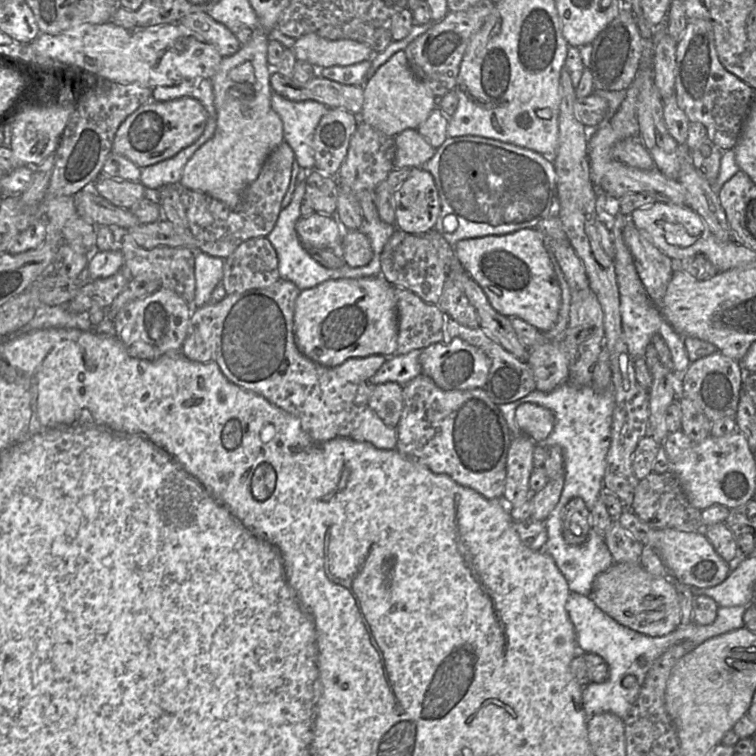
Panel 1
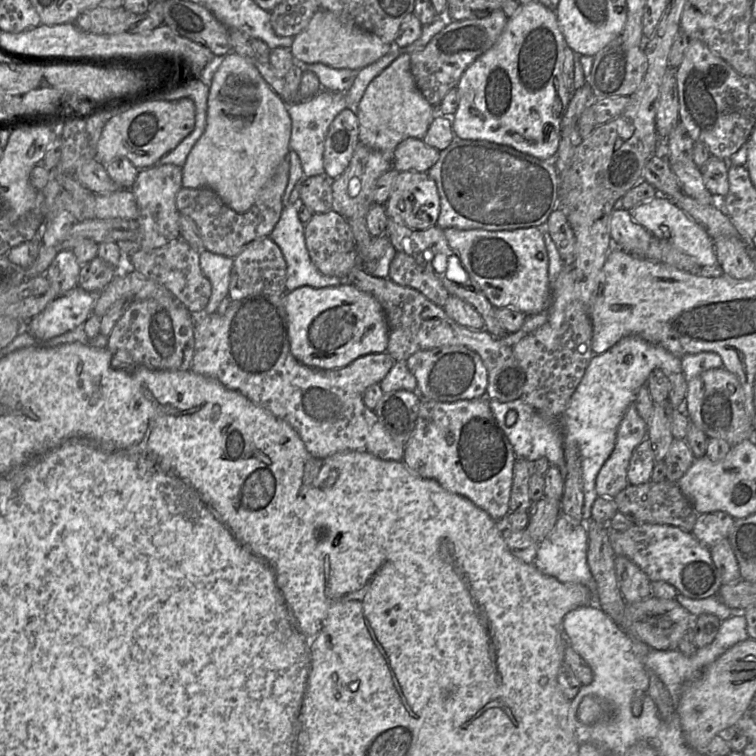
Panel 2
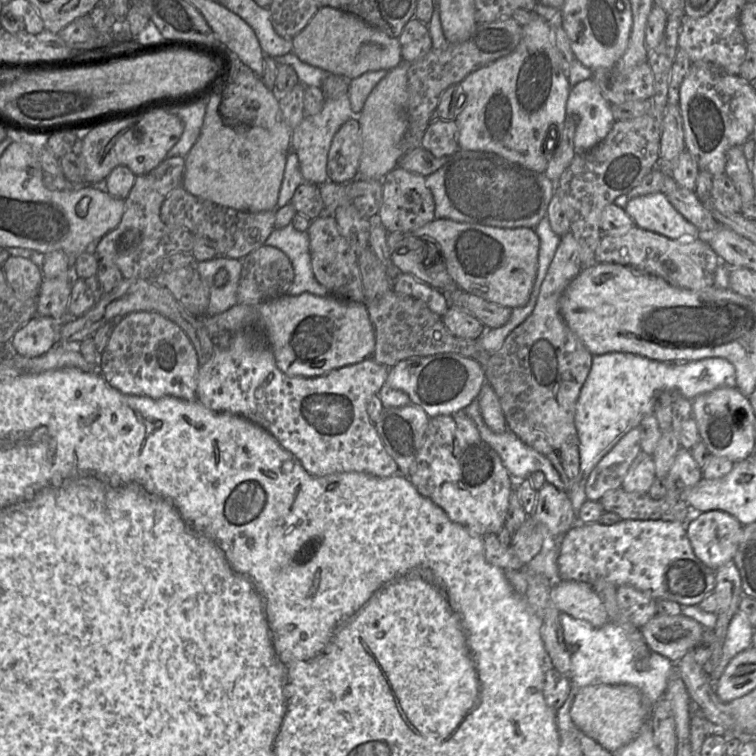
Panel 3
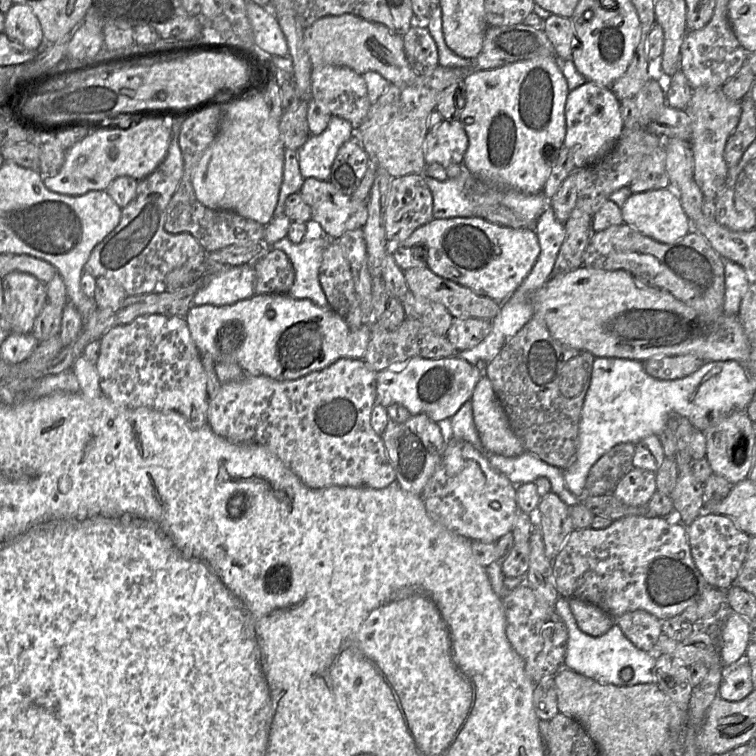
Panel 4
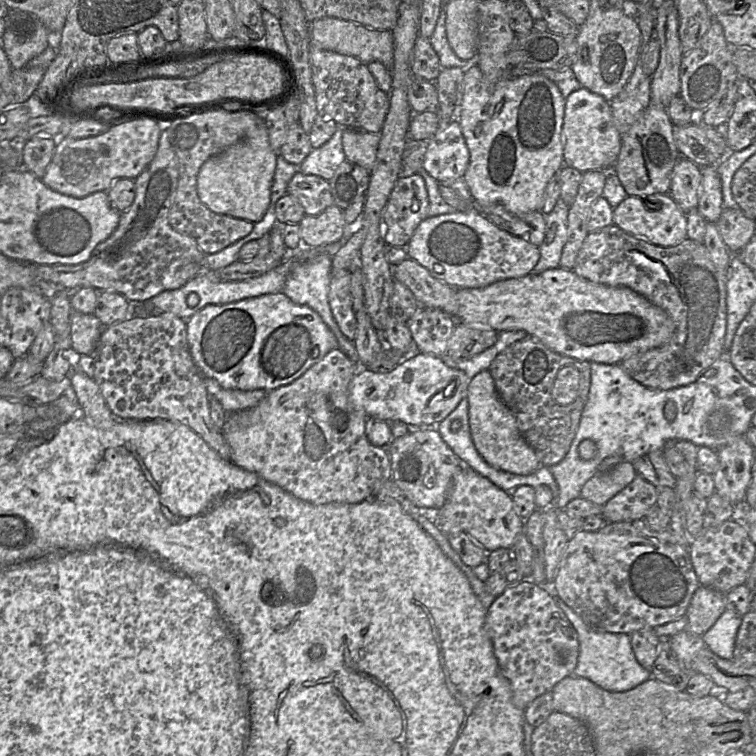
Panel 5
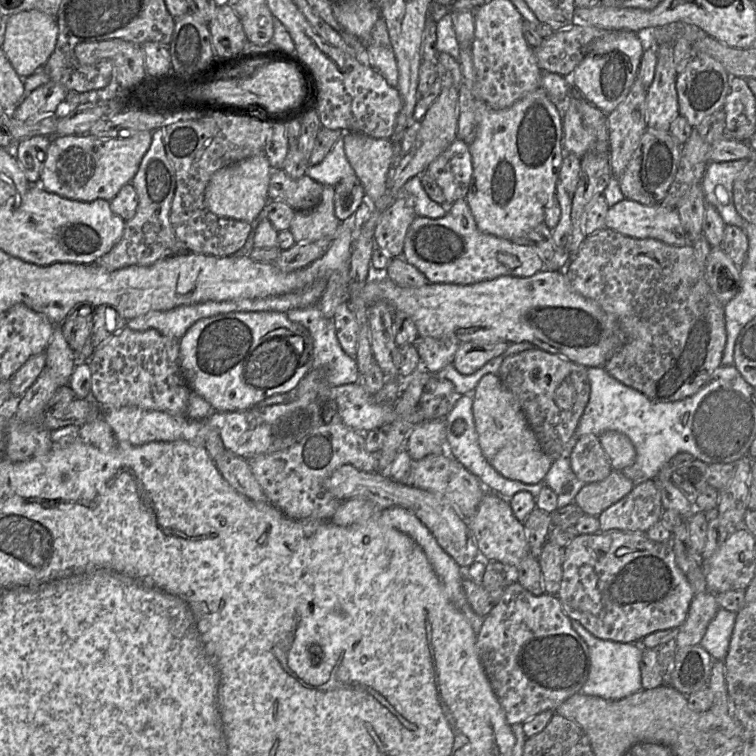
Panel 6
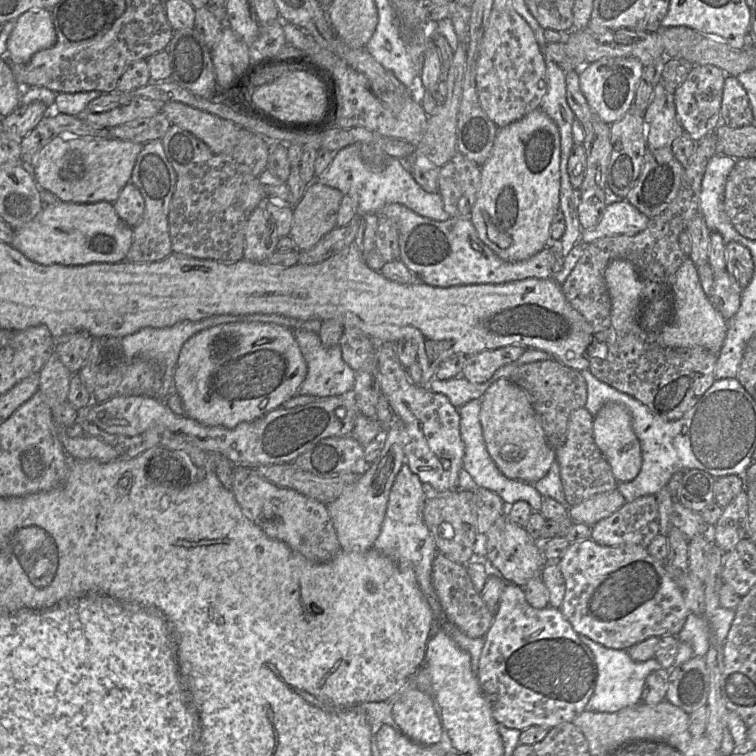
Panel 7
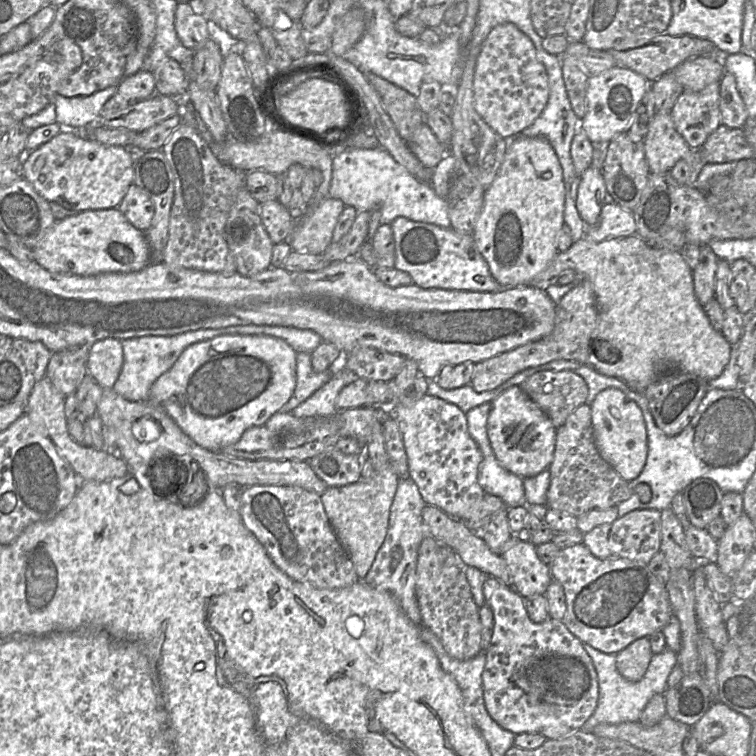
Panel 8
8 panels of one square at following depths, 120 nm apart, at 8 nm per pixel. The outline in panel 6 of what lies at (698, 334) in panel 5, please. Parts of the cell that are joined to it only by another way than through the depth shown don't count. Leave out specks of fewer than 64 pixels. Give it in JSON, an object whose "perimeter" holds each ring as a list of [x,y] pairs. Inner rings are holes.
{"perimeter":[[[604,228],[586,236],[564,271],[574,290],[598,303],[616,320],[622,344],[604,368],[624,385],[654,402],[675,402],[696,394],[721,366],[727,341],[725,305],[711,290],[705,268],[699,264],[691,243],[678,247],[653,238],[628,237]]]}

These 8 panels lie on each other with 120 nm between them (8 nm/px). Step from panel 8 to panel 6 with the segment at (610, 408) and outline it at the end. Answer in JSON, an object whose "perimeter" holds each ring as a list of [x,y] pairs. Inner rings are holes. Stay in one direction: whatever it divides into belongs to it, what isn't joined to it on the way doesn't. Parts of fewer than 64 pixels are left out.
{"perimeter":[[[606,431],[598,437],[613,470],[622,472],[623,469],[634,464],[636,449],[628,436],[617,431]]]}

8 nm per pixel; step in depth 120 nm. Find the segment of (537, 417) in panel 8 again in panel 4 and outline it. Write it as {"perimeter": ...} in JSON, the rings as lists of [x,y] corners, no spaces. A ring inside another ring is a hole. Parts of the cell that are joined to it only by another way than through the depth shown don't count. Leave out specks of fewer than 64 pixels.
{"perimeter":[[[485,374],[477,383],[471,402],[474,423],[485,449],[505,457],[516,457],[525,451]]]}

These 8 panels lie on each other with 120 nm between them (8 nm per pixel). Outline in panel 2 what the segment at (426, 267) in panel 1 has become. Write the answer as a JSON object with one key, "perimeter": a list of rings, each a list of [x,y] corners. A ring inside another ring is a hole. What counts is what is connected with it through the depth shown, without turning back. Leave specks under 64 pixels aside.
{"perimeter":[[[396,252],[389,267],[388,278],[398,285],[417,290],[433,304],[442,308],[449,298],[449,293],[438,277],[436,277],[435,270],[434,272],[427,271],[425,267],[418,264],[413,257],[403,252]]]}

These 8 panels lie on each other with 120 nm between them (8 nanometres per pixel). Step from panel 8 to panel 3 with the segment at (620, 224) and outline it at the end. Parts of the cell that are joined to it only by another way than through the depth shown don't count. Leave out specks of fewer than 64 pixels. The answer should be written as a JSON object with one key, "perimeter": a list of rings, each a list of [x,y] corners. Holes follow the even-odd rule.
{"perimeter":[[[662,192],[632,198],[624,210],[636,226],[669,239],[701,238],[699,230],[673,207]]]}

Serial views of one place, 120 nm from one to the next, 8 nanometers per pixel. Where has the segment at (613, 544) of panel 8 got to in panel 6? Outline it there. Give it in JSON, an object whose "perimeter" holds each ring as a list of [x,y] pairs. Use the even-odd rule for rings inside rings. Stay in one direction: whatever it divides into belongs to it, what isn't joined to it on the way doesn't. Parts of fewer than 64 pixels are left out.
{"perimeter":[[[647,480],[598,516],[599,531],[647,532],[661,520],[663,510],[657,480]]]}

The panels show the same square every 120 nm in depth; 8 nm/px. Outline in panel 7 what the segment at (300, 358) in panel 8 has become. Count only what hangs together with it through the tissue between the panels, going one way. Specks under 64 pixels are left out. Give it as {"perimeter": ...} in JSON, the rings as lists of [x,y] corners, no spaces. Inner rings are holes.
{"perimeter":[[[304,329],[293,330],[300,351],[307,364],[307,374],[297,394],[327,397],[344,394],[354,388],[356,372],[344,361],[340,344],[324,347],[319,334]]]}

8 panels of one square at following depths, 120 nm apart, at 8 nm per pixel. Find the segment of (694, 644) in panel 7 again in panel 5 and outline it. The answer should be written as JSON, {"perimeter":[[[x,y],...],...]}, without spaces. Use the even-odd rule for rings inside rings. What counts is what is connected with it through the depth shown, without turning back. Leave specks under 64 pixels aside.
{"perimeter":[[[726,609],[714,625],[702,635],[702,639],[714,654],[732,660],[741,623],[741,615]]]}

